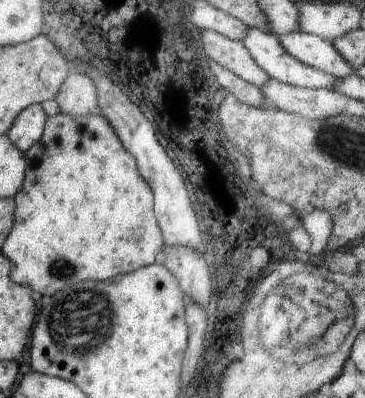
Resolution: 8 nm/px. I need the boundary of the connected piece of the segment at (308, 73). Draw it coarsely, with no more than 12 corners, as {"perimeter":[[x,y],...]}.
{"perimeter":[[273,33],[241,41],[260,69],[294,87],[333,90],[337,77],[292,57]]}

